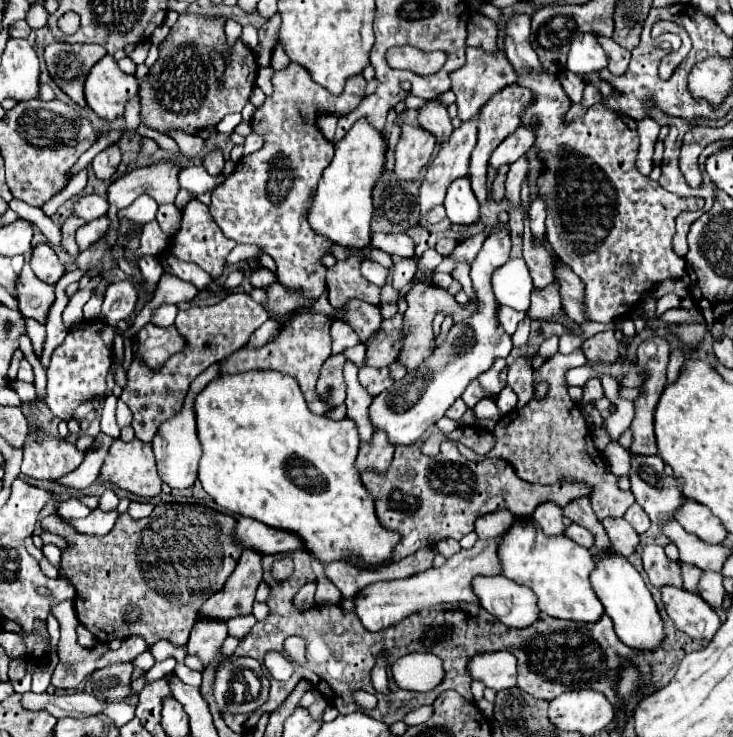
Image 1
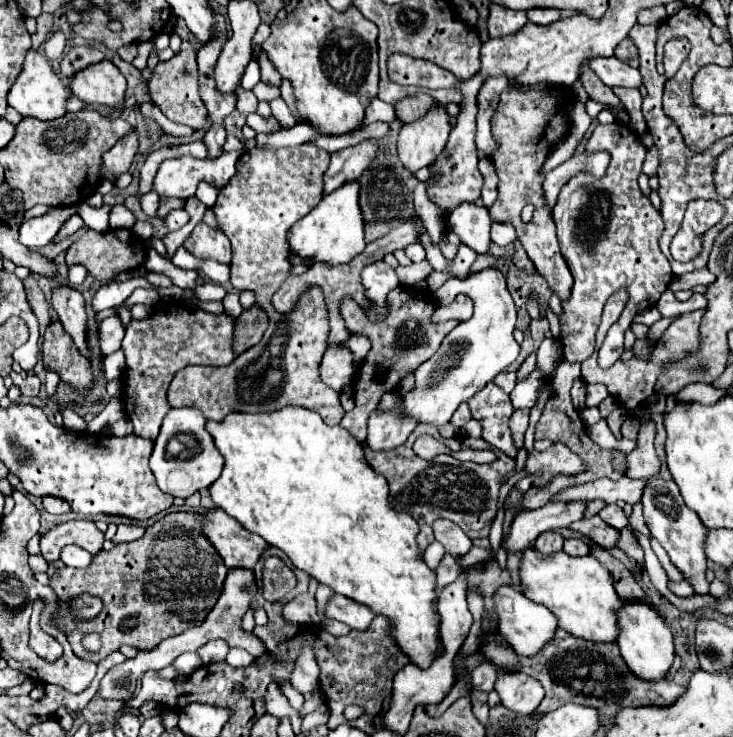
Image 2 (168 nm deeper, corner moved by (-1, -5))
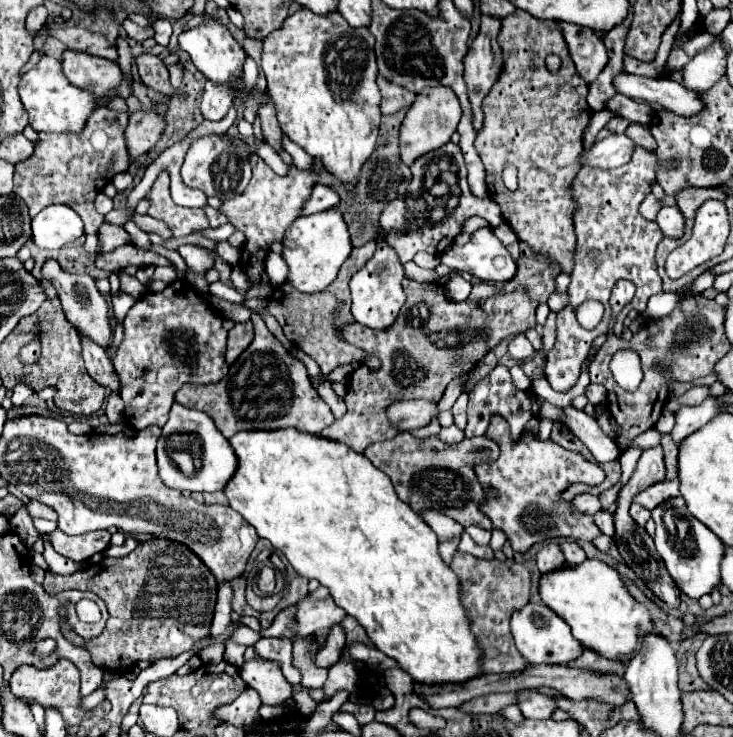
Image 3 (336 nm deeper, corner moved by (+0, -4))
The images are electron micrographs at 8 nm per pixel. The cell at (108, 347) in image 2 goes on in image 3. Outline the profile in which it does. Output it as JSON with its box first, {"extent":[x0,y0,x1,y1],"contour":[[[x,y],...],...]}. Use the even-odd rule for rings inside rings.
{"extent":[112,290,136,322],"contour":[[[118,290],[118,294],[112,296],[112,308],[114,308],[114,316],[116,316],[116,322],[122,322],[126,312],[136,304],[136,298]]]}

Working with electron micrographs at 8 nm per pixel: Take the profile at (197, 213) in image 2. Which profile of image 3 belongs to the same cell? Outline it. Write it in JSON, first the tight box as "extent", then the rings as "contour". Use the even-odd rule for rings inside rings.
{"extent":[204,206,228,228],"contour":[[[206,206],[206,208],[204,208],[204,212],[208,214],[208,220],[210,220],[210,226],[212,226],[212,228],[218,228],[218,226],[222,226],[222,224],[226,224],[226,222],[228,222],[228,218],[226,218],[220,210],[214,210],[214,208]]]}

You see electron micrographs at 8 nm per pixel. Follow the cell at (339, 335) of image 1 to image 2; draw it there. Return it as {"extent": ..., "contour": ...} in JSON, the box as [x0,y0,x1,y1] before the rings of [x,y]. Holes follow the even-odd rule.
{"extent":[321,343,353,391],"contour":[[[331,343],[325,351],[321,361],[321,379],[333,387],[335,391],[341,389],[353,377],[353,353],[345,343]]]}

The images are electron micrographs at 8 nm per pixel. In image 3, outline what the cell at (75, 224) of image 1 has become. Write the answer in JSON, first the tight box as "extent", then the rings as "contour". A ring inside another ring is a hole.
{"extent":[102,244,172,272],"contour":[[[126,244],[126,246],[120,246],[116,250],[112,250],[106,260],[104,260],[104,266],[102,270],[106,272],[118,272],[120,268],[126,268],[126,266],[172,266],[170,260],[166,260],[164,256],[152,252],[152,250],[142,250],[142,248],[136,248],[134,244]]]}

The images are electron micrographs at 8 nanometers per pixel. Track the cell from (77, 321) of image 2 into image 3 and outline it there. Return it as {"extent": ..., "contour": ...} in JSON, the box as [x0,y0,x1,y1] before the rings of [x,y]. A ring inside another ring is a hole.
{"extent":[82,338,120,392],"contour":[[[82,338],[82,356],[86,362],[86,370],[88,374],[104,388],[118,392],[120,390],[120,376],[114,370],[112,360],[108,358],[108,354],[104,350],[100,350],[100,346],[96,346],[94,342],[88,342],[86,338]]]}

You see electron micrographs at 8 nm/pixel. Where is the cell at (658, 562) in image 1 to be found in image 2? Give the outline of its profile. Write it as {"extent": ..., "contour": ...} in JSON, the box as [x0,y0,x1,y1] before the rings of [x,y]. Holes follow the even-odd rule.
{"extent":[619,527,643,565],"contour":[[[625,527],[625,531],[621,531],[621,539],[619,539],[619,547],[625,549],[625,553],[629,557],[633,557],[639,565],[643,565],[643,549],[639,545],[639,539],[635,535],[635,531],[631,527]]]}

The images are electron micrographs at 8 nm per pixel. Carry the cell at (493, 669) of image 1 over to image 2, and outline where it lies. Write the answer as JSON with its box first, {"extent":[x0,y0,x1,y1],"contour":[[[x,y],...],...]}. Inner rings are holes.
{"extent":[495,673,543,715],"contour":[[[501,673],[495,681],[495,691],[501,697],[501,703],[511,711],[529,715],[543,699],[543,687],[537,679],[521,673]]]}

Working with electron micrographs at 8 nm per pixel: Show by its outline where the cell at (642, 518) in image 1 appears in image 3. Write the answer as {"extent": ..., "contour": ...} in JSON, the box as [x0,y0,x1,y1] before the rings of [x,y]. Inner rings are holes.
{"extent":[630,502,650,526],"contour":[[[636,502],[636,504],[632,504],[630,514],[632,514],[632,518],[634,518],[640,526],[644,526],[644,524],[648,522],[648,518],[650,518],[650,510],[648,510],[648,508],[644,508],[644,506],[640,506],[638,502]]]}

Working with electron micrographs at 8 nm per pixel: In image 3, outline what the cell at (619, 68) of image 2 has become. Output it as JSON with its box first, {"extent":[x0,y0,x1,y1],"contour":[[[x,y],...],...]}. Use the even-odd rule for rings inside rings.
{"extent":[614,72,704,118],"contour":[[[622,72],[614,78],[614,86],[620,94],[630,96],[632,100],[644,100],[644,102],[664,106],[678,116],[688,118],[704,110],[704,102],[694,92],[684,90],[684,86],[680,86],[674,80],[640,78]]]}

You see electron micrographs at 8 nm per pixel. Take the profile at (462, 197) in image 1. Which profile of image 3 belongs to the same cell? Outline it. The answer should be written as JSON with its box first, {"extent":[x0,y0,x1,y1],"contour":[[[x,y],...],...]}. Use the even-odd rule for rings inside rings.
{"extent":[440,228,516,282],"contour":[[[480,228],[464,246],[451,246],[440,255],[441,263],[470,272],[482,282],[508,282],[516,274],[516,262],[490,228]]]}

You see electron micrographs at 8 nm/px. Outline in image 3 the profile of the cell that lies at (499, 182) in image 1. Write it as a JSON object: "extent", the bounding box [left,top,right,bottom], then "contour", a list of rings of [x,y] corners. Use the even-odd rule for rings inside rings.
{"extent":[474,10,592,272],"contour":[[[516,10],[502,20],[498,44],[502,48],[504,68],[482,102],[484,126],[474,142],[476,152],[486,166],[488,192],[522,242],[532,246],[538,254],[558,262],[562,272],[570,272],[576,250],[572,220],[576,202],[572,200],[570,186],[580,170],[582,134],[592,116],[586,102],[588,84],[576,74],[576,68],[568,58],[562,30],[556,22],[540,22],[528,12]],[[548,54],[558,54],[562,58],[560,72],[550,74],[546,70],[544,60]],[[510,102],[576,102],[576,116],[574,110],[548,104],[520,104],[514,112],[514,108],[510,110]],[[568,112],[572,112],[572,116],[566,116]],[[506,164],[518,168],[516,192],[510,192],[502,182],[502,168]]]}

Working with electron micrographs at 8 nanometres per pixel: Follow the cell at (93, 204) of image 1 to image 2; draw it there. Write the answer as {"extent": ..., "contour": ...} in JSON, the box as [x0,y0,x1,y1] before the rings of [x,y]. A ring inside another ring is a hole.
{"extent":[109,205,135,229],"contour":[[[115,205],[109,211],[109,225],[111,229],[131,229],[135,225],[135,217],[127,207]]]}

